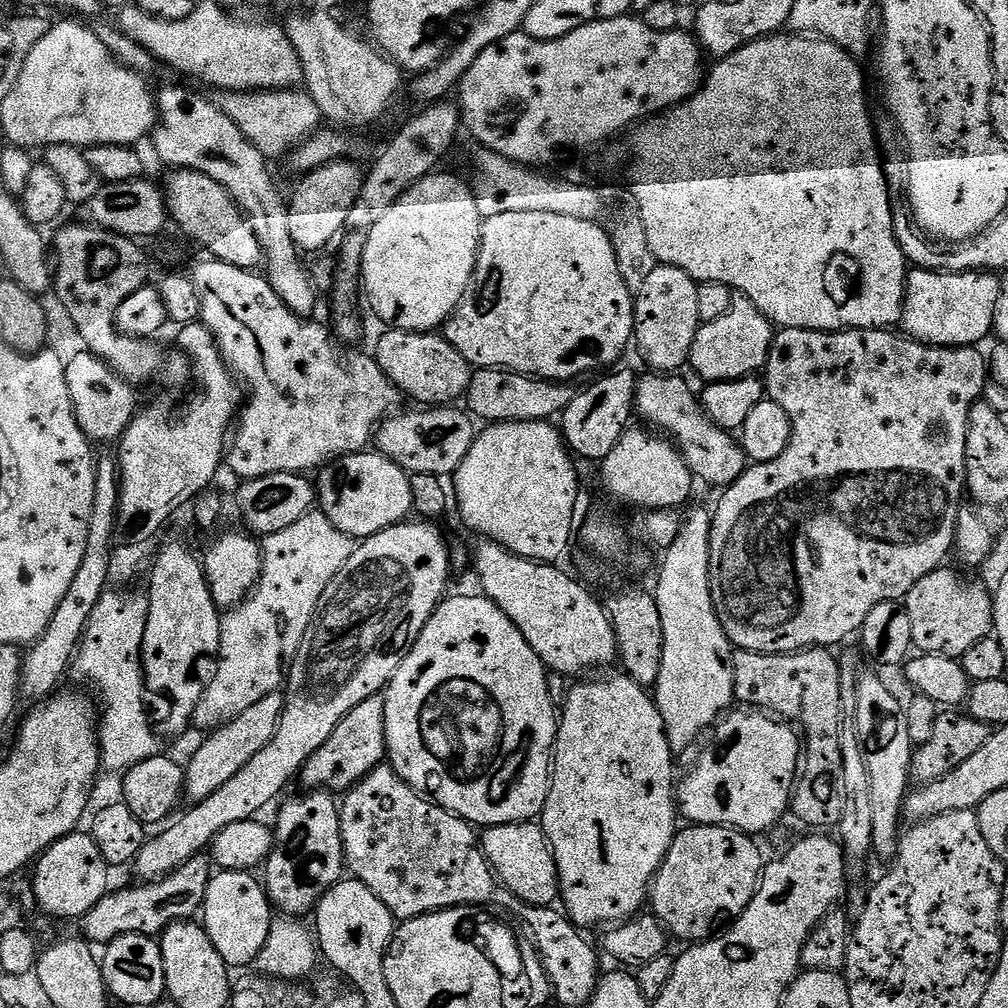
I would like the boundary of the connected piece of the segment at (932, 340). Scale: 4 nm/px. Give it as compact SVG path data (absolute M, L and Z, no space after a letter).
M911 269L904 296L901 329L911 339L941 348L979 345L995 329L1001 279L995 273L941 273L933 269Z

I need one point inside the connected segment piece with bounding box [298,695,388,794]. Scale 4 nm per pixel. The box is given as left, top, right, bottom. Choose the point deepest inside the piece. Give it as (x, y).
(358, 745)

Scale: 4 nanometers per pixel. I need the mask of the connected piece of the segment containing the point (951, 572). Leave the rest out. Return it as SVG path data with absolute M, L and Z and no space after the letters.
M941 566L922 582L918 582L902 603L910 614L910 634L913 645L929 656L951 656L959 658L970 650L970 646L993 635L992 622L993 593L972 580L963 580L954 569Z

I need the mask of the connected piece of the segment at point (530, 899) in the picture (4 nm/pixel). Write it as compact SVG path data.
M536 822L523 824L497 824L482 832L482 851L496 879L525 904L547 908L557 903L560 895L560 875L556 856L552 852L543 827Z

